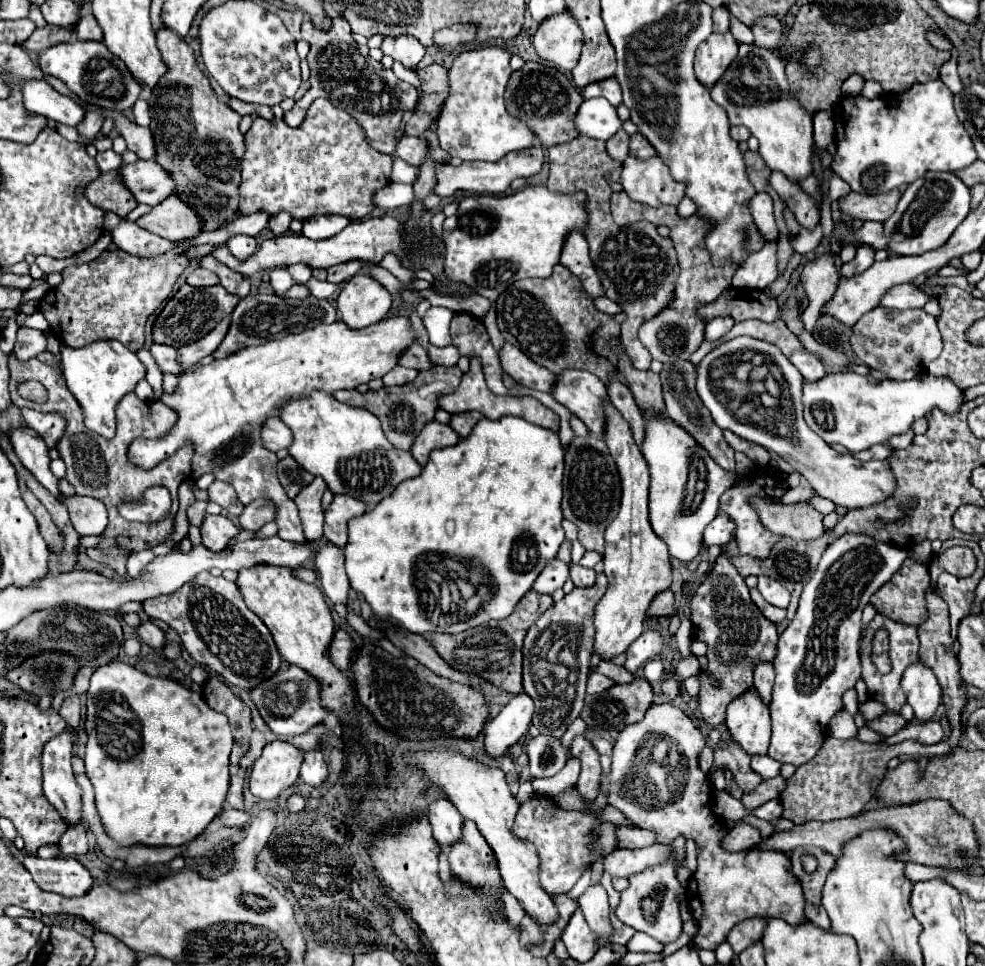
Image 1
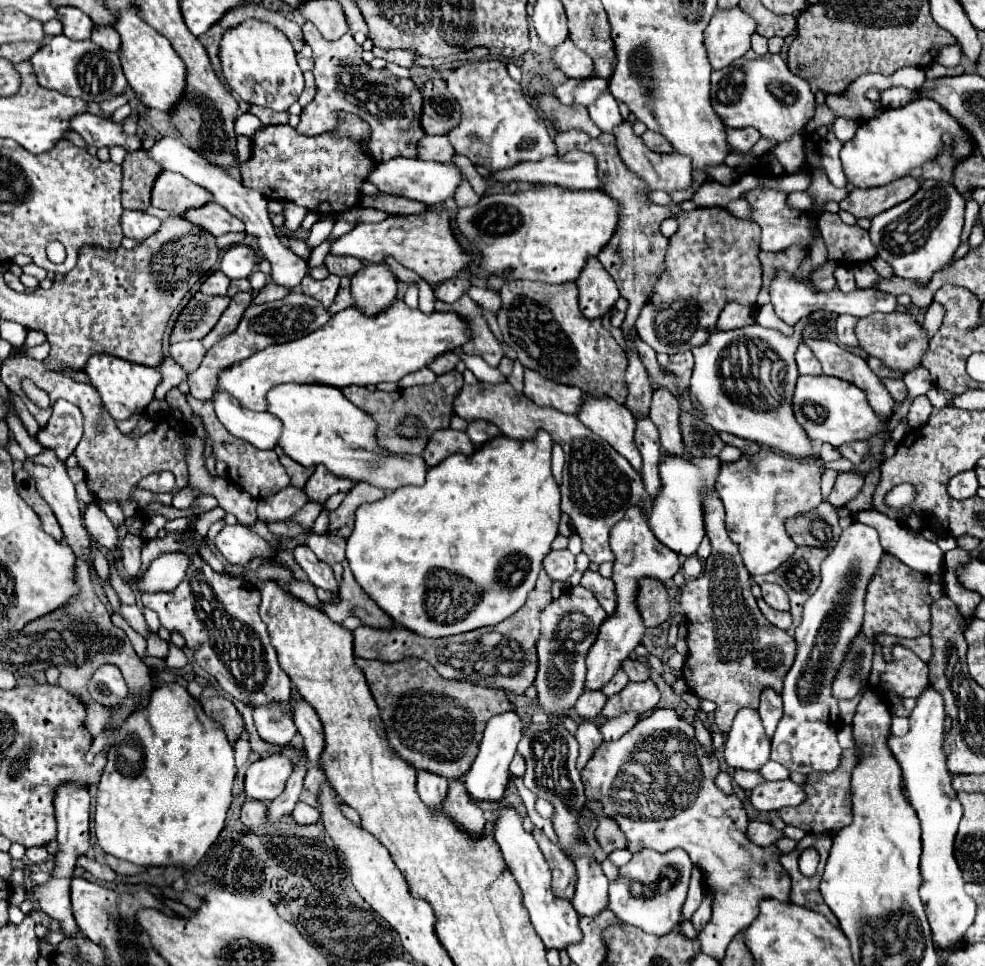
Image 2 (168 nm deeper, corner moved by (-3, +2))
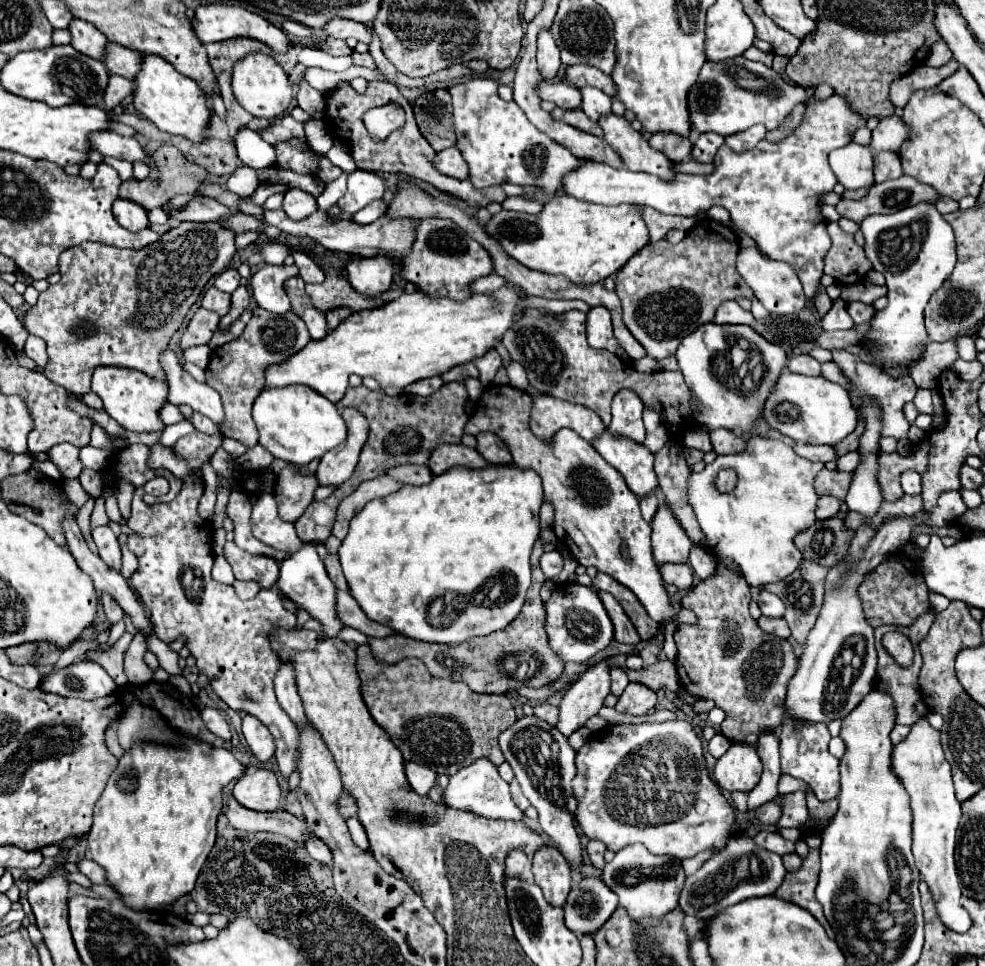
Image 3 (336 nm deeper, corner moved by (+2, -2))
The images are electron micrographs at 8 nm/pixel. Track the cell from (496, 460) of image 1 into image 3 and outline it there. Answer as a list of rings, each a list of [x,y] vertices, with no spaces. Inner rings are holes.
[[[487,466],[483,470],[455,468],[455,470],[447,470],[441,476],[435,476],[431,484],[403,486],[401,490],[389,494],[387,498],[367,502],[365,508],[351,518],[349,534],[345,536],[345,540],[341,542],[341,548],[339,548],[339,560],[341,560],[343,574],[345,574],[345,580],[349,586],[349,594],[357,600],[357,604],[361,606],[361,610],[367,614],[369,620],[385,624],[413,640],[459,644],[469,638],[475,638],[475,636],[489,636],[491,632],[503,630],[517,618],[517,614],[521,612],[521,606],[525,602],[525,594],[527,594],[529,580],[531,580],[529,554],[539,536],[537,510],[541,508],[541,504],[543,504],[541,478],[533,470],[517,470],[517,466]]]

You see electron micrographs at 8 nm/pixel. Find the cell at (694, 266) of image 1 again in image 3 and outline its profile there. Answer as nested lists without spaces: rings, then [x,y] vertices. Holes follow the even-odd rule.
[[[703,220],[693,230],[689,230],[685,240],[681,240],[679,244],[669,244],[667,240],[653,242],[647,248],[643,248],[639,254],[635,254],[617,272],[615,294],[621,300],[623,322],[651,358],[661,360],[675,354],[677,346],[687,334],[691,334],[693,330],[697,330],[699,326],[707,322],[713,322],[715,310],[723,300],[735,300],[739,296],[743,298],[753,296],[753,290],[745,284],[745,280],[735,270],[737,250],[739,250],[737,236],[729,226],[713,222],[713,220]]]

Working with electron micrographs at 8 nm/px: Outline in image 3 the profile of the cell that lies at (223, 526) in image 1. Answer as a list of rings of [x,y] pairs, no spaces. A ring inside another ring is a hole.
[[[235,542],[225,544],[225,558],[229,560],[237,580],[251,580],[257,582],[261,588],[271,588],[279,578],[279,564],[273,558],[249,554]]]

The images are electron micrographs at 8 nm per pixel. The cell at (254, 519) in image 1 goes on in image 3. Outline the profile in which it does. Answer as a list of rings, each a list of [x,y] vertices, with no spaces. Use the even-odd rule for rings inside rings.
[[[285,466],[285,470],[277,474],[273,488],[275,490],[273,496],[277,500],[281,520],[293,524],[313,502],[317,486],[319,486],[317,476],[313,474],[303,476],[293,466]]]

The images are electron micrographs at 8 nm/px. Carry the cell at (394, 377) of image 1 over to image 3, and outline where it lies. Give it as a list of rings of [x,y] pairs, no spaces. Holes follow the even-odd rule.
[[[433,376],[433,378],[425,378],[425,380],[417,380],[417,382],[409,384],[409,386],[405,388],[405,392],[417,394],[417,396],[429,396],[429,394],[437,392],[441,386],[443,386],[441,376]]]

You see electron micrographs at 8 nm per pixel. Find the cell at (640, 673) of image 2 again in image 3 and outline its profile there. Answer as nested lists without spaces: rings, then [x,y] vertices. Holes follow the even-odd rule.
[[[669,660],[655,662],[655,664],[651,664],[645,670],[637,670],[637,672],[635,670],[625,670],[625,672],[627,672],[627,676],[629,676],[631,682],[645,684],[647,688],[651,688],[655,692],[659,688],[665,688],[665,690],[671,690],[671,692],[677,692],[681,688],[675,664],[669,662]]]

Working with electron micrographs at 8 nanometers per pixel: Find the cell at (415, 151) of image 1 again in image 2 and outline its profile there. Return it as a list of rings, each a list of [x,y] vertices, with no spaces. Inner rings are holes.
[[[424,136],[418,142],[418,158],[420,160],[436,160],[436,162],[452,162],[454,148],[446,140],[446,136]]]

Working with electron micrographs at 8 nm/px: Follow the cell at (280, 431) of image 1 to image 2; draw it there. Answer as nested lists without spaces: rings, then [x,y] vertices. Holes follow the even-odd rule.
[[[228,392],[214,396],[214,410],[226,430],[260,450],[270,450],[278,444],[282,434],[282,422],[270,412],[252,412],[240,406]]]

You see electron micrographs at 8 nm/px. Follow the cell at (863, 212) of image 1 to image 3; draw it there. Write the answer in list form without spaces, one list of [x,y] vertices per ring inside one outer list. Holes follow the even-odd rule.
[[[901,176],[897,180],[885,180],[881,184],[875,184],[869,194],[857,202],[841,200],[837,204],[837,210],[841,216],[859,224],[861,218],[869,214],[893,214],[907,206],[935,200],[939,200],[939,194],[931,186],[925,186],[923,182],[917,182],[909,176]]]

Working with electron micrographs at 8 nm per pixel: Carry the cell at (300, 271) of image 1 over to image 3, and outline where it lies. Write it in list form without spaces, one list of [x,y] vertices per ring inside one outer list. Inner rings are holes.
[[[377,200],[377,202],[371,202],[369,206],[365,206],[363,210],[359,210],[357,214],[353,214],[353,220],[357,224],[371,224],[373,220],[381,218],[385,212],[387,212],[389,204],[385,200]]]

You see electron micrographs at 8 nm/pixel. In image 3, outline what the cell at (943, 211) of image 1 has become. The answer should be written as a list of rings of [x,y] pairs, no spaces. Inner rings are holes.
[[[917,204],[895,214],[873,214],[865,216],[859,224],[865,236],[865,254],[871,260],[873,268],[881,272],[887,280],[887,300],[889,304],[883,310],[875,310],[869,330],[861,340],[863,350],[873,356],[885,374],[891,378],[907,376],[911,366],[921,360],[923,346],[929,342],[923,310],[931,294],[941,288],[955,268],[955,236],[953,228],[937,212],[935,204]],[[911,224],[925,224],[925,238],[917,248],[913,246],[913,236],[901,238],[901,228]]]

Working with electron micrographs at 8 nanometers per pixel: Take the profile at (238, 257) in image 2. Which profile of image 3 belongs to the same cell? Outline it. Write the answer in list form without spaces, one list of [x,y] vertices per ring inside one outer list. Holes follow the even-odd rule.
[[[227,268],[225,272],[221,272],[221,274],[215,278],[215,288],[221,290],[221,292],[231,294],[231,292],[239,286],[239,280],[241,280],[239,272],[237,272],[235,268]]]

